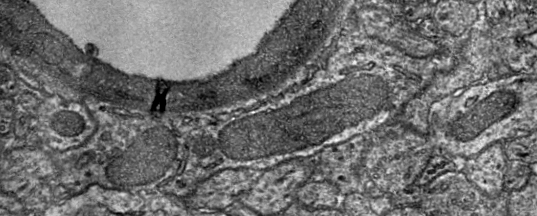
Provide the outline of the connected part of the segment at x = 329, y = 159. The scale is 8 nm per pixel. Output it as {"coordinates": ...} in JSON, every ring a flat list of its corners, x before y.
{"coordinates":[[358,134,345,142,324,147,315,157,315,170,310,179,333,183,343,196,356,191,365,193,366,183,370,180,364,170,363,155,370,146,370,135]]}

